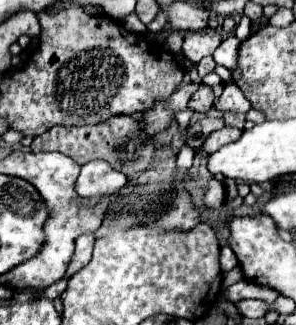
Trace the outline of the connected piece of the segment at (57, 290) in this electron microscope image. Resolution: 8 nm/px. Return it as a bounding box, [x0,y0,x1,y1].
[40,279,66,301]

